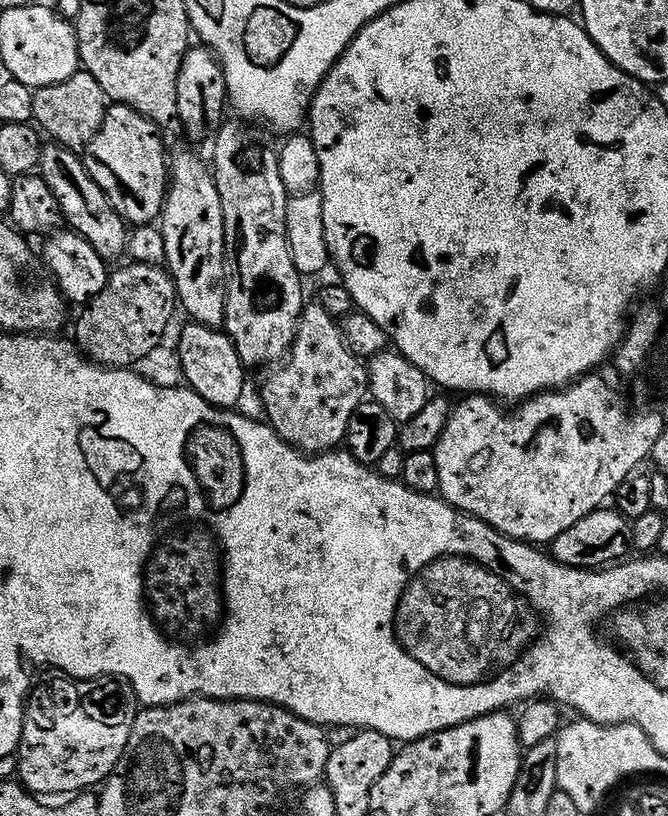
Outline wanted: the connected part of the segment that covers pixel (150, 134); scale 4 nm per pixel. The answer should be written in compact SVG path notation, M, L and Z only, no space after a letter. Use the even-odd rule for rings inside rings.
M111 105L103 126L86 152L102 165L95 182L127 225L149 227L160 220L172 174L166 158L167 147L151 121L131 107Z

